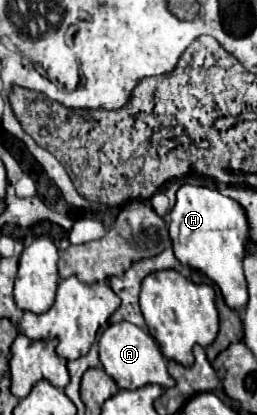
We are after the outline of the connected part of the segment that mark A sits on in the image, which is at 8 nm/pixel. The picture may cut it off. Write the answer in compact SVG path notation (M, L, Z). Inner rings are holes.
M130 322L110 324L102 332L98 348L100 348L100 362L104 370L114 378L114 382L120 388L134 390L146 384L160 384L162 388L172 388L176 384L166 370L166 358L162 356L158 342L136 324L130 324Z

